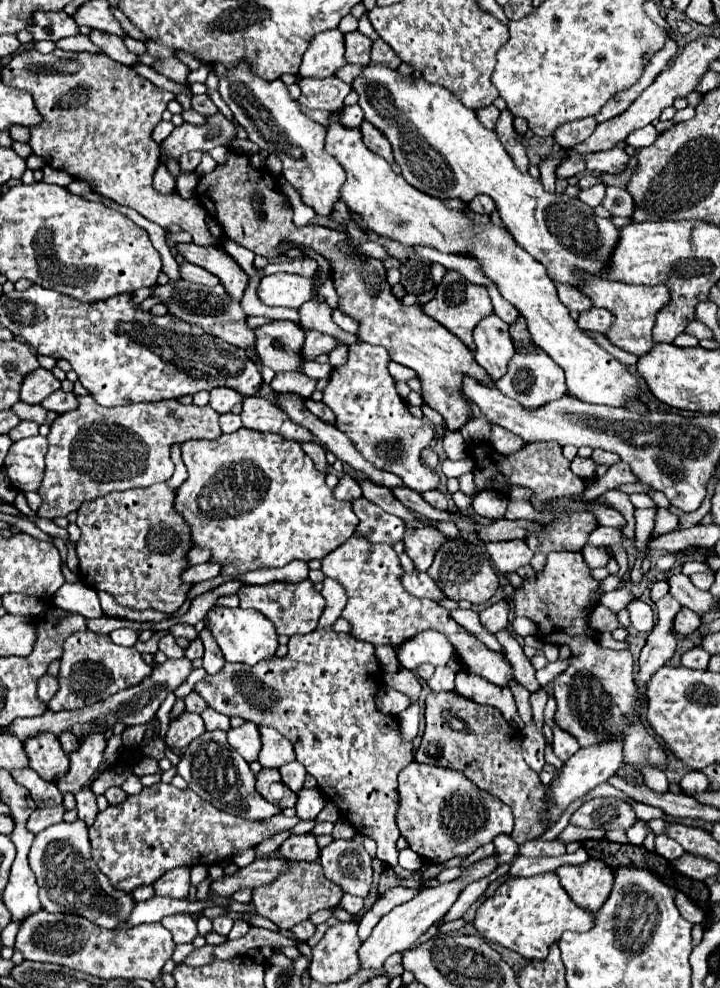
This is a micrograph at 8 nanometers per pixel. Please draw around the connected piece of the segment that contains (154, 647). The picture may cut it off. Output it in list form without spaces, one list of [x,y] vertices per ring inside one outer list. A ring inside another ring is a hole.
[[[162,631],[162,633],[158,633],[158,635],[154,635],[150,641],[146,641],[146,643],[142,643],[142,641],[138,641],[134,645],[134,648],[140,653],[156,653],[158,651],[158,639],[162,637],[162,635],[166,635],[168,631]]]

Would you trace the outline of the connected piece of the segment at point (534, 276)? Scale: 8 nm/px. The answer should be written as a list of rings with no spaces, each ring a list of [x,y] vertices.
[[[342,109],[330,113],[324,149],[346,171],[346,183],[340,187],[340,201],[344,201],[352,213],[362,217],[366,229],[408,247],[430,245],[442,253],[474,255],[480,261],[484,275],[498,285],[502,297],[508,299],[528,321],[528,331],[534,343],[540,345],[540,349],[564,369],[568,393],[572,397],[586,403],[624,407],[626,399],[638,395],[636,379],[620,361],[608,355],[578,329],[568,309],[560,303],[556,287],[550,281],[544,265],[528,255],[506,229],[492,223],[478,229],[460,211],[448,209],[440,199],[414,189],[402,175],[396,175],[382,157],[376,157],[376,153],[364,145],[360,127],[346,127],[340,123],[340,117]]]

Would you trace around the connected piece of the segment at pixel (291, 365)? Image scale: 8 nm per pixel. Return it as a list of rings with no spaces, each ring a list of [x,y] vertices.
[[[272,321],[256,327],[256,353],[275,373],[301,372],[303,359],[298,351],[304,343],[304,331],[294,321]]]

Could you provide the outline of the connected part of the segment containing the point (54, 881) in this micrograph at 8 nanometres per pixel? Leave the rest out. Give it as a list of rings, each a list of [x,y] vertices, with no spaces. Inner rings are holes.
[[[80,819],[74,823],[62,821],[40,831],[34,837],[28,859],[40,887],[42,907],[48,913],[76,913],[100,927],[116,929],[130,917],[136,905],[132,893],[120,893],[118,889],[112,889],[108,877],[100,873],[92,857],[88,827],[84,827],[84,821]]]

